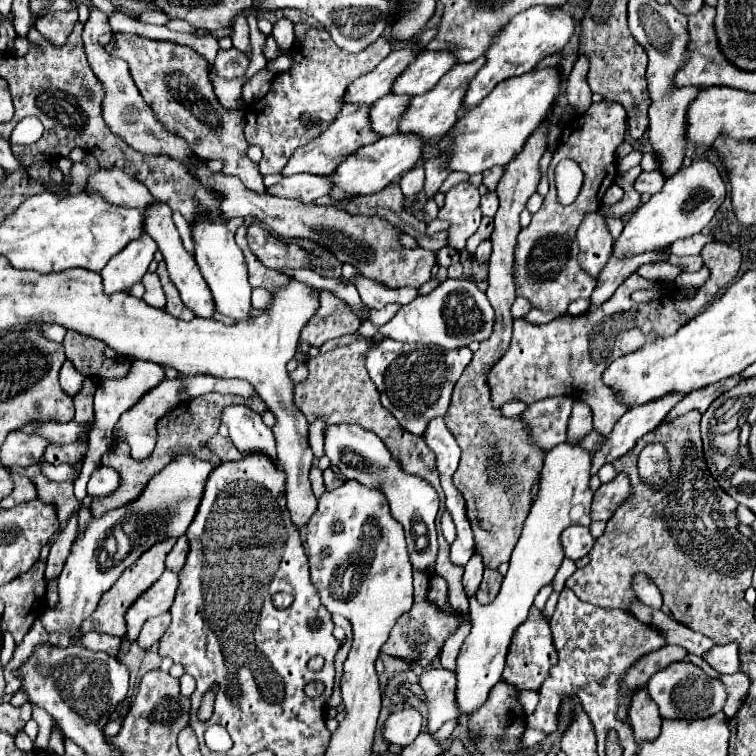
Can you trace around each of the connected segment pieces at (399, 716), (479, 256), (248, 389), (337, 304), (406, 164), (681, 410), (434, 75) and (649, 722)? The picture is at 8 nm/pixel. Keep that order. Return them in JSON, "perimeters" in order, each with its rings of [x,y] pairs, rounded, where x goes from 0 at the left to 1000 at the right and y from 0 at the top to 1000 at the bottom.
{"perimeters":[[[[550,935],[521,940],[508,956],[508,980],[524,983],[529,988],[545,983],[558,967],[558,954],[558,940],[553,940]]],[[[643,316],[643,319],[638,319],[638,321],[632,324],[632,329],[630,329],[630,337],[627,337],[627,340],[630,345],[632,345],[632,348],[646,348],[649,332],[651,332],[649,317]]],[[[238,496],[235,504],[214,504],[206,515],[196,517],[177,538],[172,538],[167,546],[161,546],[159,557],[153,560],[151,567],[151,583],[156,586],[169,586],[172,589],[172,599],[177,607],[190,607],[196,599],[201,599],[204,589],[206,589],[206,560],[212,552],[217,552],[225,541],[230,541],[238,530],[243,528],[254,528],[262,525],[267,520],[275,517],[291,517],[291,520],[312,520],[324,528],[331,528],[339,520],[328,504],[320,501],[288,501],[288,499],[275,499],[275,496],[254,496],[254,499],[243,499]]],[[[423,385],[423,406],[418,409],[418,417],[423,417],[423,419],[431,419],[431,417],[439,417],[439,411],[442,414],[450,414],[450,411],[466,411],[466,406],[458,401],[458,398],[452,398],[452,396],[447,396],[442,388],[437,388],[437,385]]],[[[519,176],[513,181],[500,184],[492,192],[474,197],[474,202],[463,205],[442,226],[442,250],[437,258],[442,263],[455,263],[455,261],[466,261],[466,258],[489,258],[489,255],[508,250],[513,242],[524,239],[537,226],[550,221],[550,216],[558,210],[561,189],[563,187],[550,176]]],[[[950,504],[950,507],[944,507],[944,509],[934,509],[931,515],[915,517],[915,520],[910,520],[910,522],[884,546],[884,554],[892,554],[892,552],[897,552],[897,549],[905,549],[905,546],[910,546],[910,544],[915,544],[915,541],[931,546],[931,544],[942,536],[942,530],[944,530],[950,522],[955,522],[955,520],[958,520],[958,517],[955,517],[955,504]]],[[[595,65],[558,67],[556,75],[550,75],[550,81],[540,86],[540,91],[524,104],[519,123],[558,126],[571,118],[571,112],[577,112],[601,86],[606,86],[606,81]]],[[[854,909],[839,911],[833,922],[833,938],[831,938],[831,951],[841,972],[841,983],[852,978],[865,978],[873,970],[873,943],[870,933],[860,925]]]]}

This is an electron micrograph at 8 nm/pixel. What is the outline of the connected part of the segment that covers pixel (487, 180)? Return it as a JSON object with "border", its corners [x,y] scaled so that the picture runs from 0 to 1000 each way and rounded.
{"border":[[[651,221],[651,224],[646,224],[643,229],[639,229],[639,243],[644,247],[647,253],[655,253],[659,245],[659,239],[661,239],[661,234],[664,234],[664,226],[667,226],[667,221]]]}

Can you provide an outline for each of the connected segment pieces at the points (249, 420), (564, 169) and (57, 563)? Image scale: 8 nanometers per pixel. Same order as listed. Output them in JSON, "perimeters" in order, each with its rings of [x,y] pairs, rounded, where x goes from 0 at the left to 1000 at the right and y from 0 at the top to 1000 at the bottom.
{"perimeters":[[[[304,536],[294,541],[294,562],[304,567],[304,581],[317,599],[354,599],[365,607],[365,583],[360,567],[349,562],[347,552],[325,536]]],[[[746,210],[735,221],[735,250],[743,271],[754,271],[770,247],[770,224],[762,213]]],[[[103,679],[95,681],[95,687],[90,689],[90,697],[74,710],[74,716],[66,724],[66,734],[61,742],[61,771],[63,774],[66,774],[66,769],[77,766],[77,761],[87,745],[87,737],[93,731],[95,716],[101,713],[101,684],[103,684]]]]}

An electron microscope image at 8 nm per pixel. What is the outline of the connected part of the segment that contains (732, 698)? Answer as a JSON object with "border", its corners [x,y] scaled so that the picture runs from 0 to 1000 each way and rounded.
{"border":[[[987,890],[952,893],[950,898],[958,901],[958,906],[963,911],[963,927],[960,927],[960,935],[958,935],[958,946],[966,951],[976,940],[976,935],[981,933],[995,901],[992,901],[992,893],[987,893]]]}

